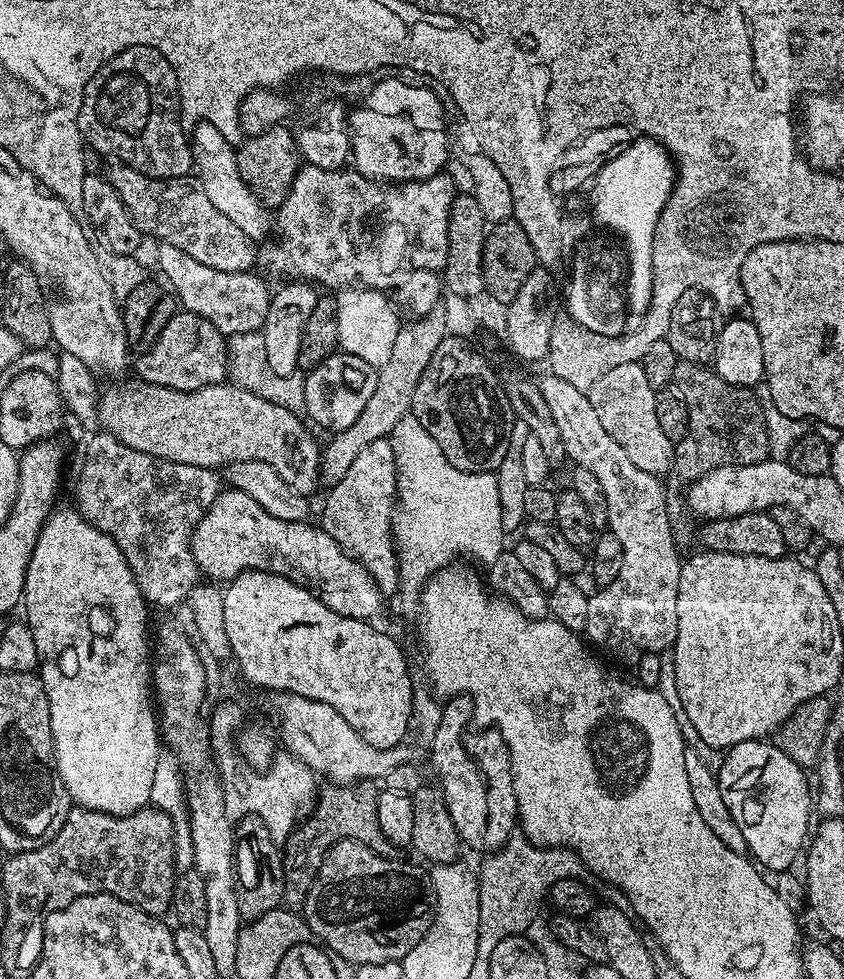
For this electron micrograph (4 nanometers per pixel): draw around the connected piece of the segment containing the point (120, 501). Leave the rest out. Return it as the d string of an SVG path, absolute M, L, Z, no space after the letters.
M103 430L92 435L96 434L97 436L89 438L88 445L84 448L84 465L81 466L80 477L76 480L76 511L86 522L114 538L118 550L122 550L134 574L136 585L142 590L149 605L156 607L157 604L160 608L183 605L202 576L192 553L192 530L206 509L220 497L221 473L202 466L190 466L142 454L142 450L126 446Z

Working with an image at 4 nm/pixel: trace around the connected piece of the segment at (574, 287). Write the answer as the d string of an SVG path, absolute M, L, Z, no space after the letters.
M606 238L581 239L574 249L571 279L564 296L565 315L601 339L621 337L628 326L624 291L626 262L623 253Z

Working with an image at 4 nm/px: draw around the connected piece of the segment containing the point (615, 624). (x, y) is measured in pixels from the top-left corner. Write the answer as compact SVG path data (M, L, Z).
M551 374L545 376L544 381L539 381L538 387L546 398L546 406L550 406L550 414L554 414L554 422L558 422L558 431L562 434L569 461L590 470L590 474L598 478L598 486L602 486L604 495L607 527L618 538L618 542L622 542L624 555L618 578L614 578L610 586L596 588L589 595L586 606L588 621L583 635L604 652L625 652L628 656L633 655L632 657L645 652L667 653L675 645L678 634L678 578L682 563L682 555L676 549L678 536L672 527L672 517L668 514L669 497L664 496L661 481L646 470L638 470L638 466L630 462L626 450L622 450L622 446L618 446L618 442L614 442L614 438L606 434L606 429L602 427L594 406L590 406L588 393L583 387L562 382L562 378Z

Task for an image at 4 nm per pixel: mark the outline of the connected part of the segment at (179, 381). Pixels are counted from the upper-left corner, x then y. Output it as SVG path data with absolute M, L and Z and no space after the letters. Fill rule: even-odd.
M177 310L154 344L135 357L134 368L135 364L135 375L147 384L166 386L179 392L202 390L228 380L228 341L206 318Z

